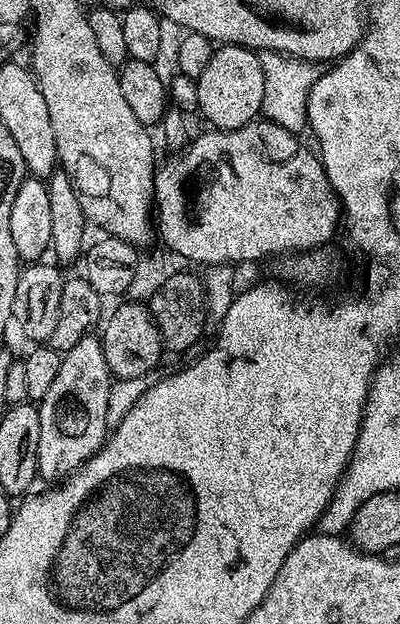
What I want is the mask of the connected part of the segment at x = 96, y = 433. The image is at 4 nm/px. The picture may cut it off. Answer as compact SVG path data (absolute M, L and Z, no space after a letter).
M93 333L85 334L67 354L62 355L60 372L53 382L52 388L37 403L40 416L40 448L38 449L38 478L47 478L50 484L57 483L70 477L74 471L79 470L89 458L106 445L108 429L105 416L108 411L108 394L112 383L112 375L108 364L104 360L104 348L101 337Z

